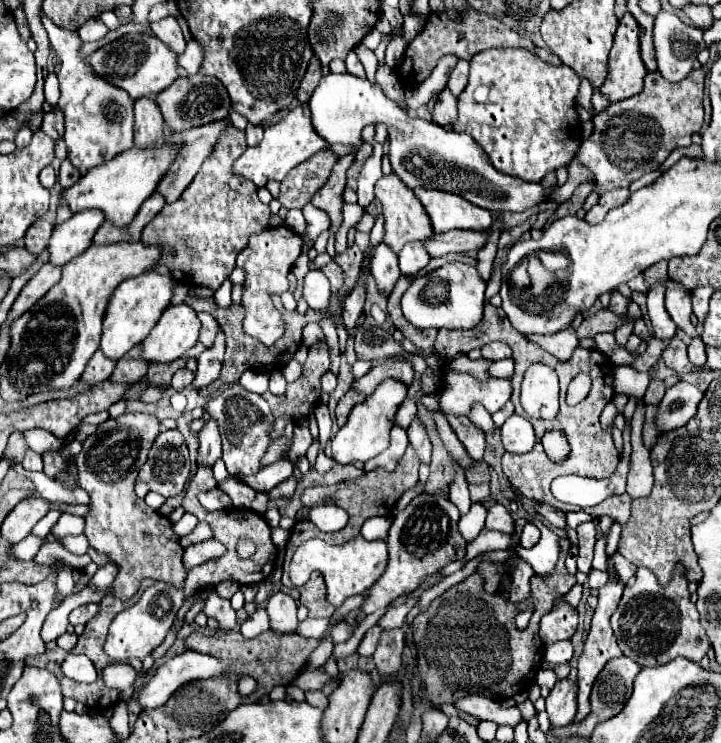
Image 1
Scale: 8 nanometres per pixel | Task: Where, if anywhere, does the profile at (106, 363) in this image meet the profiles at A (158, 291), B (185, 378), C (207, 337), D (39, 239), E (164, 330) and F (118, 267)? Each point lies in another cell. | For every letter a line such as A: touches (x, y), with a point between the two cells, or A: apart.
A: touches (106, 355)
B: apart
C: apart
D: apart
E: apart
F: touches (88, 362)

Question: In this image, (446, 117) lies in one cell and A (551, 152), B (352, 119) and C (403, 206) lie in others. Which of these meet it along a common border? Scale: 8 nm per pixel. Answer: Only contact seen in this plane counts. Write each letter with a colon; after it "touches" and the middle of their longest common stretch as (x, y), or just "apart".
A: touches (457, 111)
B: touches (436, 123)
C: apart

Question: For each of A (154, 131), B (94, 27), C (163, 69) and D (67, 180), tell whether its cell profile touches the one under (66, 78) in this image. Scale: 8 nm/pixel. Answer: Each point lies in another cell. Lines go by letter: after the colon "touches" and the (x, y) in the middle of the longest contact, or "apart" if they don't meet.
A: touches (133, 123)
B: touches (80, 37)
C: touches (108, 80)
D: touches (73, 165)

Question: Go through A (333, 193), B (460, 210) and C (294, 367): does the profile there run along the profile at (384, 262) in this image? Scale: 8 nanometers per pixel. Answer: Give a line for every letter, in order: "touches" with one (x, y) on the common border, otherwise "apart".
A: apart
B: apart
C: apart

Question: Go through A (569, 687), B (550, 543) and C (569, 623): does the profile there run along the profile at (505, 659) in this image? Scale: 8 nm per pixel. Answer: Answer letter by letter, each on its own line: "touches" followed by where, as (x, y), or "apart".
A: apart
B: touches (556, 562)
C: touches (539, 625)

